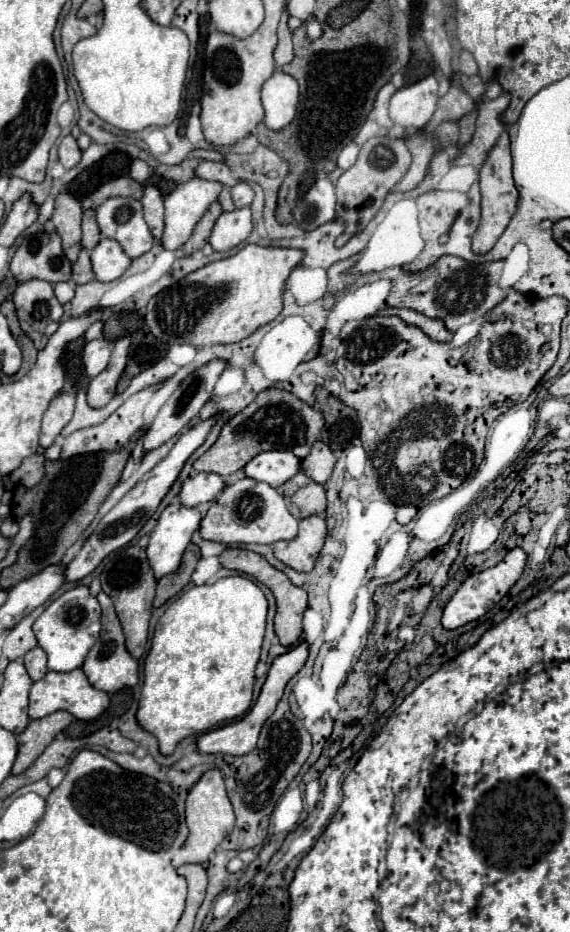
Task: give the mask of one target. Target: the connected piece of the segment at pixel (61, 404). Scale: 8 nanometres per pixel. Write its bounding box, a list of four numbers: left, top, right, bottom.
[39,392,75,448]

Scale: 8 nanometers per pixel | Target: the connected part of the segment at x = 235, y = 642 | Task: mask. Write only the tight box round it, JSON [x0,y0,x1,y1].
[137,576,267,756]

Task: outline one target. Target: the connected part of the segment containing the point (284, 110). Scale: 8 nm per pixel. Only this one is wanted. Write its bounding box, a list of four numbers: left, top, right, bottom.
[261,70,299,130]

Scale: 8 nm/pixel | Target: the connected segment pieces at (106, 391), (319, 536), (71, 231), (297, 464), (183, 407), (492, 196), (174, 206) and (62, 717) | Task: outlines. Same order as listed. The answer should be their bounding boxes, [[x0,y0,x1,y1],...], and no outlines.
[[87,338,129,408],[273,516,327,572],[45,194,81,262],[243,450,301,488],[143,360,225,452],[473,132,517,254],[161,178,221,250],[13,710,73,774]]

